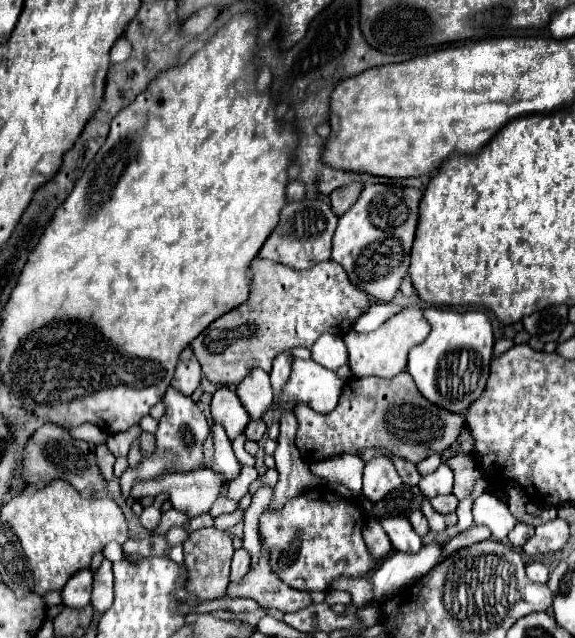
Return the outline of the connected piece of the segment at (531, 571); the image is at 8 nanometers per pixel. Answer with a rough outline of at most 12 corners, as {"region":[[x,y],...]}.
{"region":[[533,562],[527,576],[533,582],[547,584],[547,564]]}

